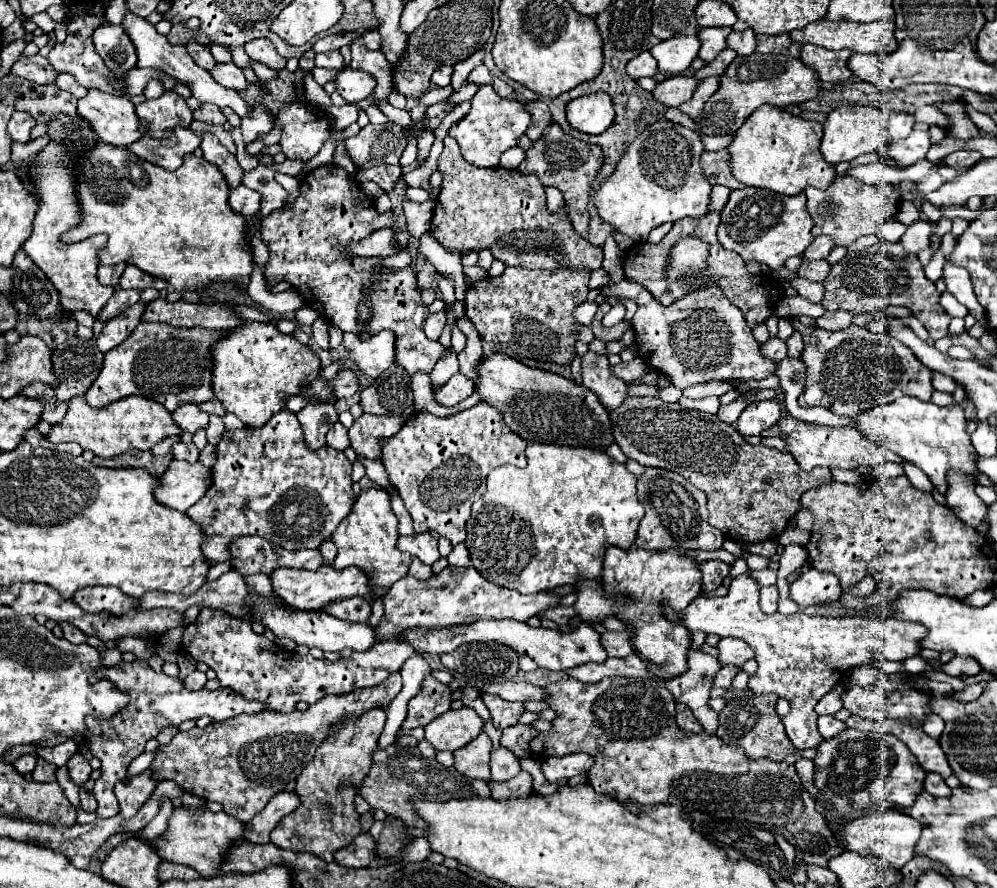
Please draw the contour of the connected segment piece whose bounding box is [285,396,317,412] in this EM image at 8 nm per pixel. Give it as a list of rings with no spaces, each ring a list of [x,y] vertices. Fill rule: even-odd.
[[[293,396],[293,398],[287,398],[287,410],[291,412],[299,412],[307,402],[317,402],[317,398],[305,398],[305,396]]]

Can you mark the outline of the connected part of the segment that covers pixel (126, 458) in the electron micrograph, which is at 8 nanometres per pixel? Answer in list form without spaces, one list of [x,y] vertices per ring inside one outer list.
[[[171,436],[171,438],[165,438],[161,440],[157,446],[153,446],[151,450],[145,450],[145,452],[139,452],[139,450],[133,450],[133,452],[125,452],[121,456],[115,456],[115,458],[99,458],[95,456],[93,458],[93,464],[97,466],[105,466],[105,468],[145,468],[153,478],[161,478],[161,474],[167,470],[167,466],[171,464],[173,460],[173,454],[171,454],[171,446],[179,440],[179,436]]]

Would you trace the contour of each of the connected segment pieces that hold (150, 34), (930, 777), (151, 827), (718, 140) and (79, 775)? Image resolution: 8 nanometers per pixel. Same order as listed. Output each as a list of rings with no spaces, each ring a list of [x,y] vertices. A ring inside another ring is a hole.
[[[125,8],[125,14],[123,14],[123,28],[125,28],[127,36],[131,38],[131,42],[135,44],[135,48],[137,48],[137,56],[139,56],[137,66],[139,66],[139,68],[155,68],[155,70],[167,72],[169,76],[181,80],[181,82],[191,90],[191,94],[193,94],[199,102],[211,102],[211,104],[215,104],[215,106],[219,106],[219,108],[229,106],[229,108],[233,108],[235,114],[241,116],[241,118],[247,116],[247,114],[251,114],[249,108],[247,108],[247,102],[245,102],[235,90],[229,90],[229,88],[219,86],[219,84],[215,82],[215,78],[211,78],[211,74],[209,74],[207,70],[201,70],[201,68],[193,62],[193,58],[187,54],[185,46],[173,46],[173,44],[169,44],[167,38],[161,36],[161,34],[155,30],[155,26],[151,26],[145,18],[135,16],[129,8]]]
[[[927,774],[925,782],[923,782],[925,792],[933,794],[933,796],[947,796],[951,794],[951,788],[945,784],[943,778],[939,778],[939,774]]]
[[[165,800],[161,804],[159,814],[147,826],[143,826],[137,834],[141,834],[143,838],[149,838],[149,840],[159,840],[161,834],[165,834],[165,830],[167,830],[167,822],[171,818],[171,812],[173,812],[173,804],[169,800]]]
[[[703,134],[701,140],[703,140],[705,150],[719,150],[719,148],[725,148],[731,142],[729,136],[721,136],[721,134],[717,134],[717,136],[705,136]]]
[[[79,752],[69,760],[67,770],[69,770],[69,776],[73,778],[75,784],[83,784],[83,782],[89,780],[89,776],[91,776],[91,766],[89,766],[89,762],[83,758],[83,754],[79,754]]]

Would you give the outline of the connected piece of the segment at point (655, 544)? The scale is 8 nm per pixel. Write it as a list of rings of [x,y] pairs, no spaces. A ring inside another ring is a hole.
[[[645,468],[637,476],[639,502],[645,508],[645,516],[639,524],[637,548],[645,550],[667,550],[667,548],[685,548],[685,550],[719,550],[725,542],[725,536],[715,530],[707,520],[709,512],[705,506],[705,494],[687,482],[681,474],[659,468]]]

